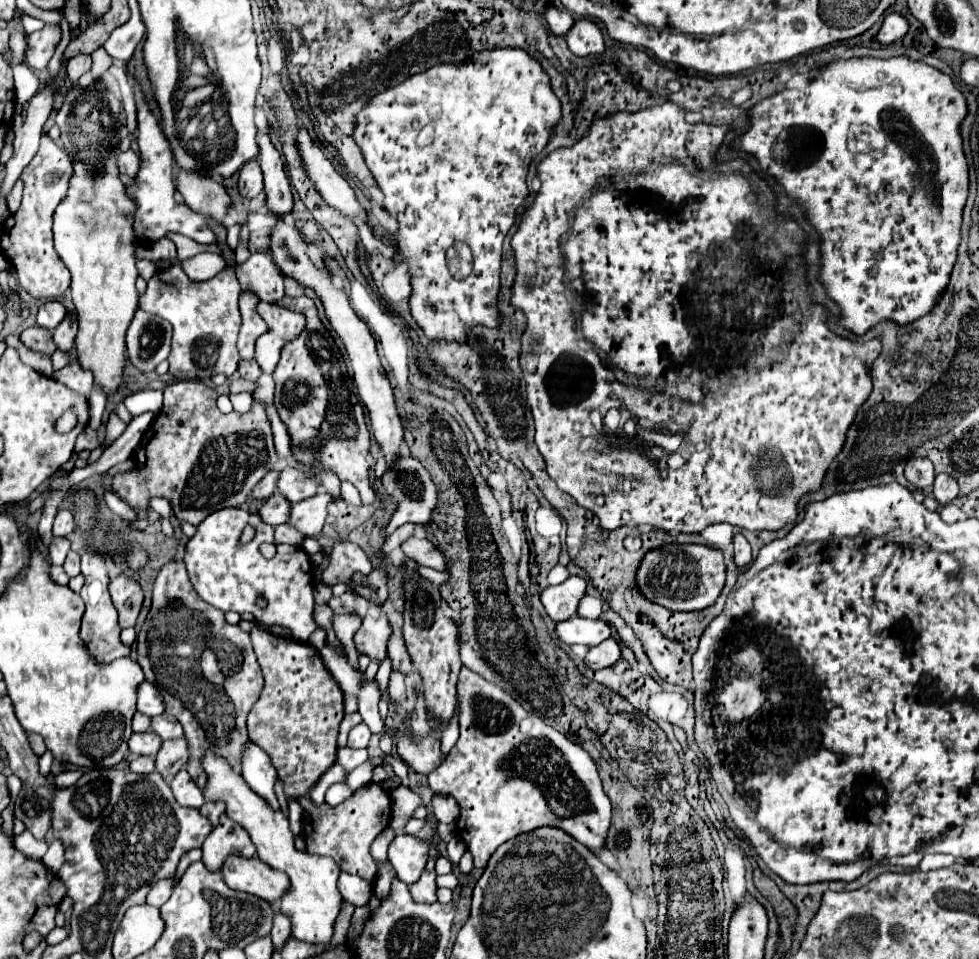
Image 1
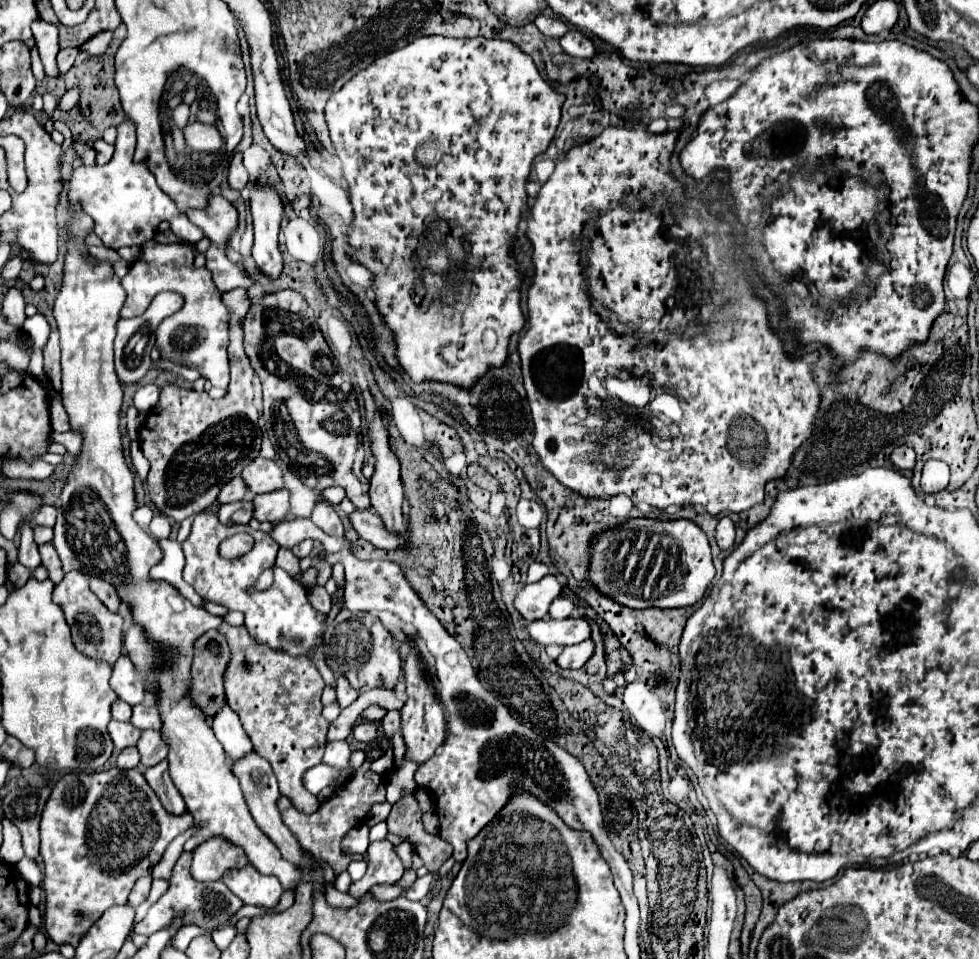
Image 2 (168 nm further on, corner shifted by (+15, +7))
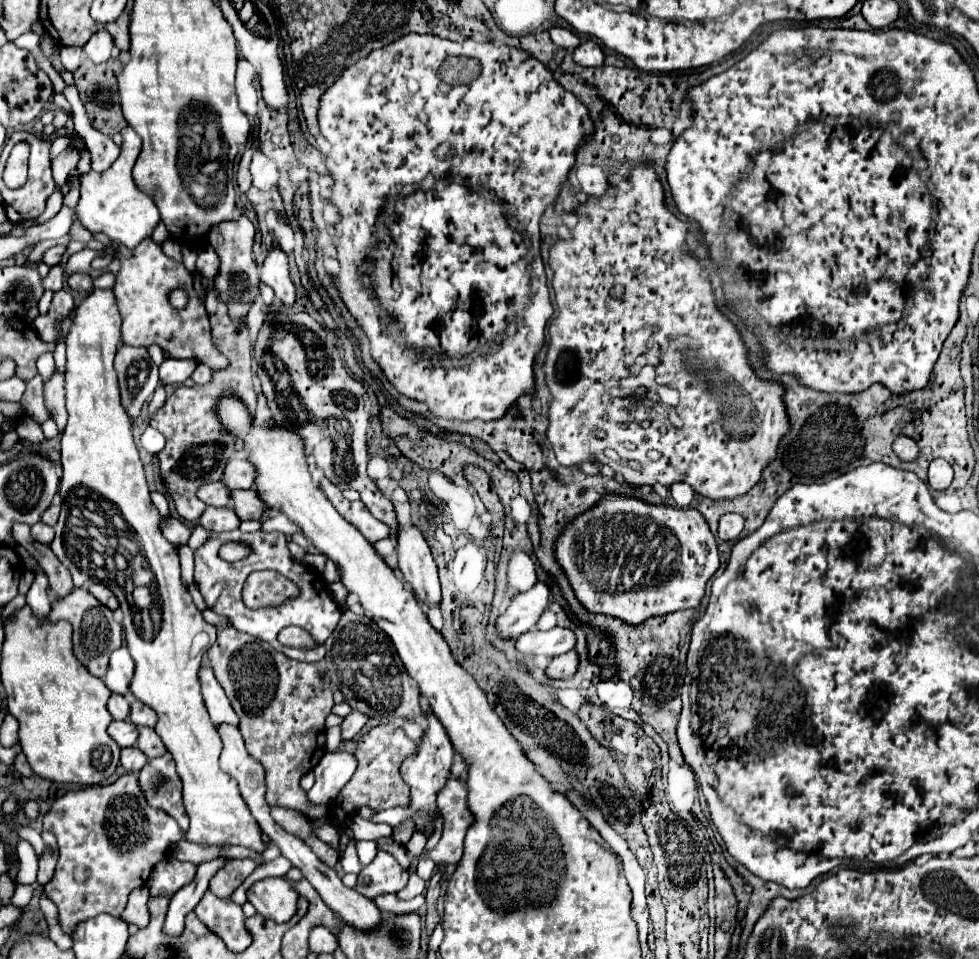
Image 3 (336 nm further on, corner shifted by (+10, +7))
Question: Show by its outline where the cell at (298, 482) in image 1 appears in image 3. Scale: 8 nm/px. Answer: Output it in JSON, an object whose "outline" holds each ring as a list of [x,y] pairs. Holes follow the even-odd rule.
{"outline":[[[244,458],[230,460],[226,470],[224,470],[224,482],[230,490],[236,490],[236,488],[250,490],[250,488],[254,488],[256,476],[258,476],[258,472],[256,472],[254,464],[250,464],[250,460],[244,460]]]}

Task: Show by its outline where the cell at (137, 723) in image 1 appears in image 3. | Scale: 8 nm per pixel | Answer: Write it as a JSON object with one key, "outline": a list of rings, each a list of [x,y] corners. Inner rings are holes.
{"outline":[[[112,694],[108,700],[108,712],[114,720],[128,720],[130,716],[130,698],[122,694]]]}

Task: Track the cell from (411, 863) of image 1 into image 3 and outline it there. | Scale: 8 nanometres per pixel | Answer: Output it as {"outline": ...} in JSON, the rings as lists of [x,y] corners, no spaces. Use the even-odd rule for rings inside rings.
{"outline":[[[380,850],[372,864],[364,866],[358,874],[356,890],[368,898],[386,892],[400,892],[408,882],[408,872],[396,862],[396,858]]]}

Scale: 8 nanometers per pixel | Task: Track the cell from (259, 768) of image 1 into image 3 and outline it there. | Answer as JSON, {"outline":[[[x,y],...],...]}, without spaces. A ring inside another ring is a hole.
{"outline":[[[202,666],[200,668],[200,684],[202,684],[202,696],[208,708],[208,714],[212,718],[212,724],[218,728],[220,724],[240,724],[238,714],[234,712],[234,708],[230,708],[230,702],[222,690],[222,686],[218,684],[218,680],[214,678],[214,672],[210,666]]]}

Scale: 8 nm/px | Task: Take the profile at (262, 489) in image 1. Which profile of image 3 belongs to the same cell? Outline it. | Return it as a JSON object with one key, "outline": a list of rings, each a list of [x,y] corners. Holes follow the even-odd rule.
{"outline":[[[212,482],[212,484],[204,484],[198,490],[198,498],[202,502],[206,502],[208,506],[218,506],[224,508],[230,504],[230,490],[226,490],[226,484],[220,482]]]}

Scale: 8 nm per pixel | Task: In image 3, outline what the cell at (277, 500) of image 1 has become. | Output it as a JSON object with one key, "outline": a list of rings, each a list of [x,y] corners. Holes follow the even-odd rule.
{"outline":[[[206,508],[206,512],[198,520],[206,530],[212,532],[226,532],[226,530],[236,530],[242,520],[234,516],[232,508]]]}

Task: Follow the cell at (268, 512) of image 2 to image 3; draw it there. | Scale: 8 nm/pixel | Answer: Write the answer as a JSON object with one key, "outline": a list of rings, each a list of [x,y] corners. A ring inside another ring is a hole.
{"outline":[[[234,490],[232,492],[232,508],[242,520],[260,520],[260,516],[266,512],[266,504],[262,504],[262,498],[258,496],[258,490]]]}

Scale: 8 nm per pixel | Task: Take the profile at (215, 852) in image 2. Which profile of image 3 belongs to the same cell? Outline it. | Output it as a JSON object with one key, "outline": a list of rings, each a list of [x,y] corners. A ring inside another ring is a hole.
{"outline":[[[228,858],[226,864],[212,876],[210,890],[218,898],[230,898],[230,894],[254,872],[256,866],[258,864],[252,858]]]}

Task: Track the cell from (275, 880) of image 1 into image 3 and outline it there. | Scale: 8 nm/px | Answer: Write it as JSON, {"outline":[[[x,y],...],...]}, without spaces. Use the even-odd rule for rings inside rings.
{"outline":[[[264,878],[246,892],[256,912],[274,922],[288,922],[296,914],[298,892],[284,878]]]}

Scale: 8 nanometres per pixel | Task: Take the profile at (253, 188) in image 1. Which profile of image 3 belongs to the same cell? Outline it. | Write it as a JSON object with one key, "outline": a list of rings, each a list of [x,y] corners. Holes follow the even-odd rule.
{"outline":[[[246,150],[238,165],[237,186],[240,188],[240,192],[248,192],[248,188],[250,188],[250,172],[248,172],[250,158],[252,158],[252,150]]]}

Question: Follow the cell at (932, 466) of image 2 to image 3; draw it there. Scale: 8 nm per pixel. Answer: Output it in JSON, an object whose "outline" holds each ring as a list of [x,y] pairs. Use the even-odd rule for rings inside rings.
{"outline":[[[942,458],[932,460],[928,468],[928,486],[932,490],[946,490],[950,484],[952,484],[952,466]]]}

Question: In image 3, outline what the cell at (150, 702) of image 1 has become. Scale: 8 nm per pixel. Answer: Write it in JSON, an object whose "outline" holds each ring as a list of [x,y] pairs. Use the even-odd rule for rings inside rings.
{"outline":[[[126,646],[118,648],[110,656],[110,668],[108,674],[104,676],[106,686],[122,696],[130,696],[130,680],[134,676],[134,660],[128,652]]]}

